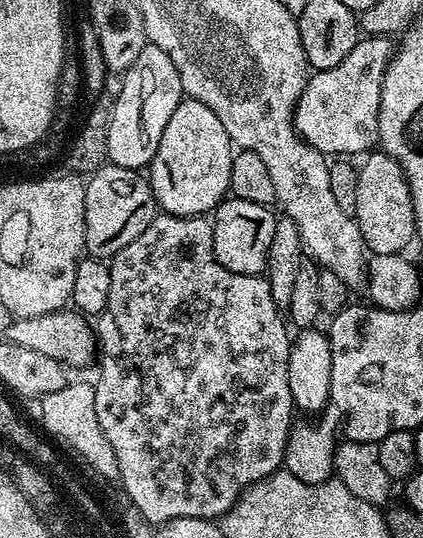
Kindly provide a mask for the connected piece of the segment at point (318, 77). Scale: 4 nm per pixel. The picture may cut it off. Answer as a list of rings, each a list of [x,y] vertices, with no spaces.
[[[361,37],[358,38],[355,49],[351,49],[351,53],[347,53],[347,57],[339,61],[339,65],[310,74],[297,102],[297,108],[293,111],[293,127],[300,133],[301,139],[307,141],[307,145],[311,145],[326,157],[361,157],[378,146],[379,97],[383,89],[385,67],[392,59],[394,50],[395,43],[392,38]]]

